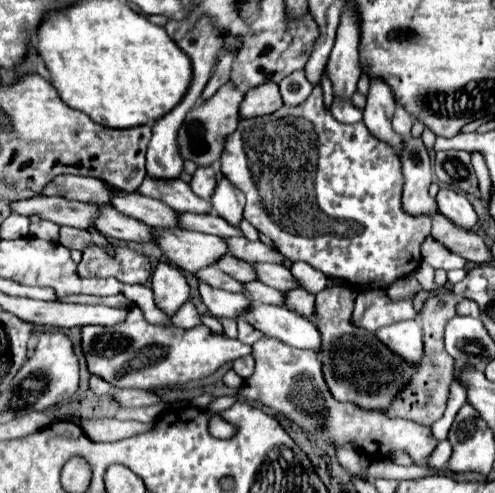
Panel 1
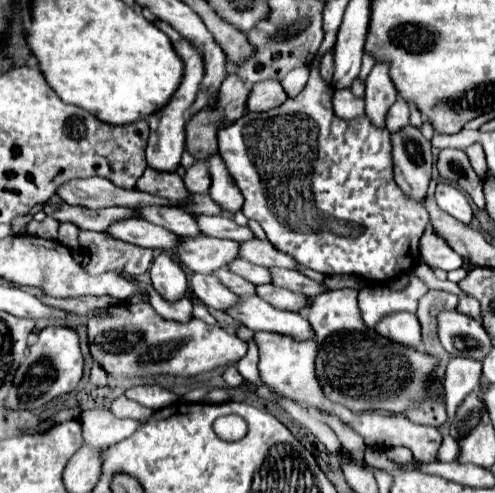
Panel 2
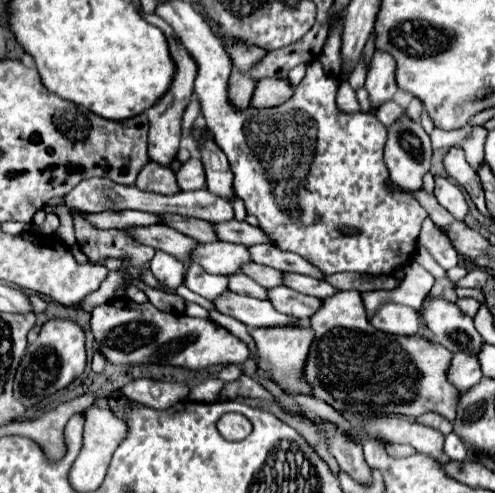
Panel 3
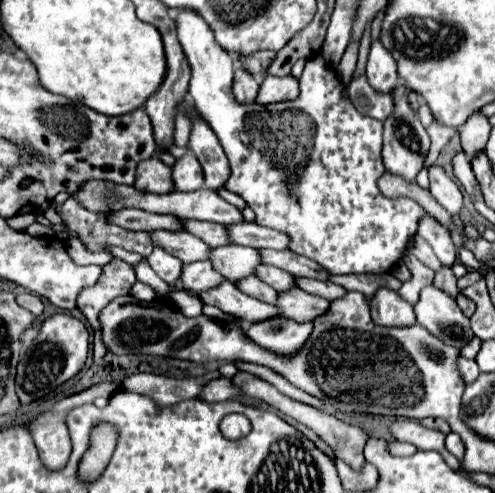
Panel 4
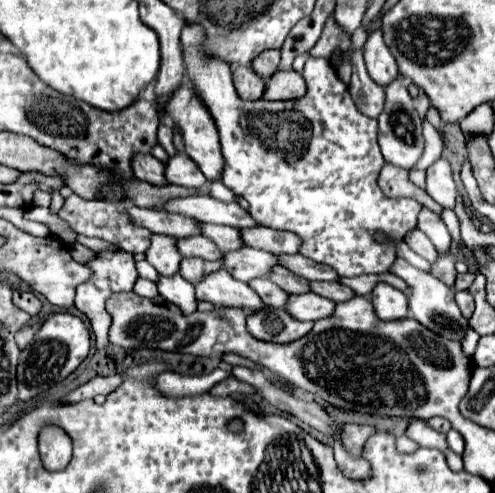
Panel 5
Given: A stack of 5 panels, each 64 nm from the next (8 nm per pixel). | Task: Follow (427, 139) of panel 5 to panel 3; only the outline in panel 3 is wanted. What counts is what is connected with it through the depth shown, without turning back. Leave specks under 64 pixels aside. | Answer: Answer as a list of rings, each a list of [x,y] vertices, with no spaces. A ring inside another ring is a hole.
[[[466,128],[462,130],[432,130],[432,148],[448,148],[448,146],[458,146],[466,138]]]

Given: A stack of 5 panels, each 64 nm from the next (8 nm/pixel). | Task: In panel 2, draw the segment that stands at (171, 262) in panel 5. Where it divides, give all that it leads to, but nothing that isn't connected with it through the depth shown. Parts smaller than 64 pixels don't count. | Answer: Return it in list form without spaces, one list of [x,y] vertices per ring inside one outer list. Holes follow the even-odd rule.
[[[160,252],[152,262],[150,274],[152,274],[154,288],[168,302],[182,298],[188,290],[188,280],[186,280],[184,268],[174,260],[172,254]]]

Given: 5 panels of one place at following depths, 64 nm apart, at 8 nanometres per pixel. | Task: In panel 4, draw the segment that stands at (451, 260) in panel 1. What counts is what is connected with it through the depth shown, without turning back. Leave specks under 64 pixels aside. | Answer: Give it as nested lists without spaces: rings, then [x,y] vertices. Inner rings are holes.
[[[424,214],[418,224],[418,234],[434,248],[436,256],[444,266],[452,266],[456,262],[456,246],[452,244],[450,232],[436,218]]]

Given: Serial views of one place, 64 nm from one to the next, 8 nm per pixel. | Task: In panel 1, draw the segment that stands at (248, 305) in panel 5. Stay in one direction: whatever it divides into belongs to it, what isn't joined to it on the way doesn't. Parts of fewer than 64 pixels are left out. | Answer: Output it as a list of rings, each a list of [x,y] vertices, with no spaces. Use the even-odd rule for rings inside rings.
[[[252,302],[244,312],[240,312],[248,324],[266,336],[284,340],[294,348],[316,348],[320,350],[320,332],[310,318],[300,316],[286,306],[270,306]]]

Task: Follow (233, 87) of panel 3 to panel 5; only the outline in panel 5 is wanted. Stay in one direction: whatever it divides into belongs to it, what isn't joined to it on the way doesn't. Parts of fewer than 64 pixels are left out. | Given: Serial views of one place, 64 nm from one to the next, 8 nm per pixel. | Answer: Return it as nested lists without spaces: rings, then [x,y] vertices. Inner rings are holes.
[[[238,66],[234,70],[234,86],[242,100],[260,100],[266,88],[264,80],[260,80],[260,76],[246,66]]]

